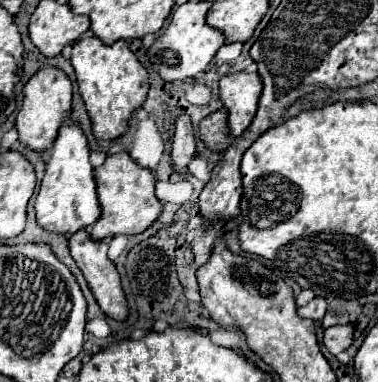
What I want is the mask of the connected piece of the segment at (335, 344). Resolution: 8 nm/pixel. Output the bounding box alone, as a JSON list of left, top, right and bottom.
[322,325,354,355]

